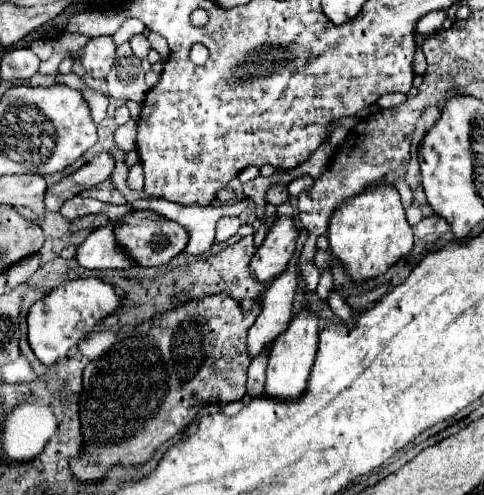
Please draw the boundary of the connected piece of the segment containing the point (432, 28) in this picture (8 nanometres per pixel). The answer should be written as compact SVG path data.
M440 10L440 12L428 12L424 14L418 22L416 22L416 32L422 34L422 36L428 36L428 34L434 34L442 28L442 22L446 20L446 10Z

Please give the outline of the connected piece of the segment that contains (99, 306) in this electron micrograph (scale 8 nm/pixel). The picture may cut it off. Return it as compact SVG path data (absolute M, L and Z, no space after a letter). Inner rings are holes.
M82 278L82 280L66 280L64 284L56 286L54 290L50 290L44 298L40 298L38 302L34 302L28 310L28 344L32 348L32 352L36 354L36 358L50 366L62 358L68 356L68 350L72 350L82 338L86 338L88 332L92 332L96 328L96 324L100 324L106 316L114 314L120 308L122 300L120 296L114 292L114 288L98 278Z

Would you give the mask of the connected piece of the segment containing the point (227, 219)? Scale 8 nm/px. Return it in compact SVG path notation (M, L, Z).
M224 216L218 220L216 224L216 242L226 242L228 238L232 238L240 228L240 218L236 216Z

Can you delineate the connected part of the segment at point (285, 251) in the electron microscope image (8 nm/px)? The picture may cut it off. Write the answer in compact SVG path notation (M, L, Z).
M278 216L272 228L268 230L262 246L252 256L250 268L262 284L272 282L278 274L282 274L288 266L288 260L294 254L296 240L300 228L296 226L294 218Z

